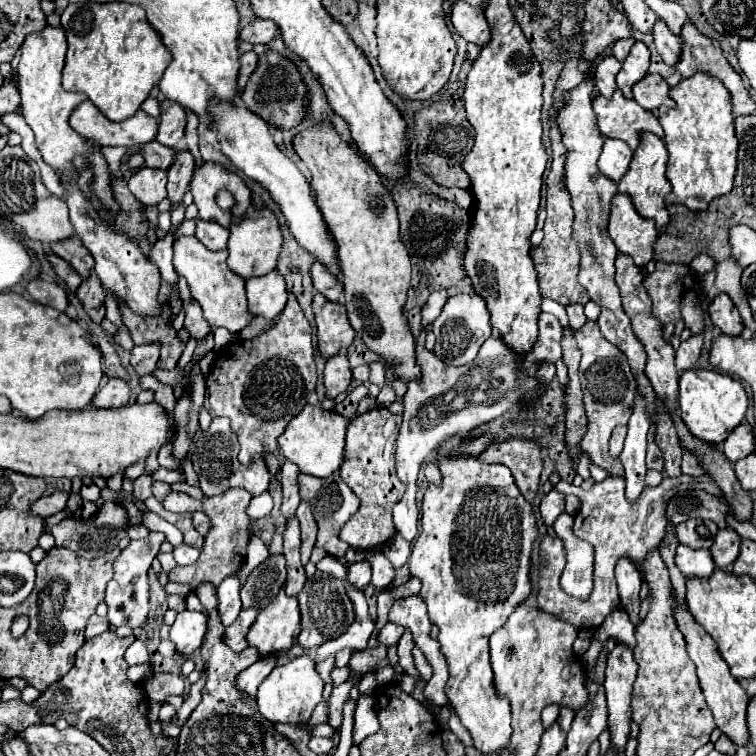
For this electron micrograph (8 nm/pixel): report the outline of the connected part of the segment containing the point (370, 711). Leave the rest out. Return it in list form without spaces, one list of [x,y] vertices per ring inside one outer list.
[[[360,696],[356,714],[354,714],[353,744],[360,746],[360,742],[374,734],[380,728],[378,718],[376,718],[376,700],[374,696]]]

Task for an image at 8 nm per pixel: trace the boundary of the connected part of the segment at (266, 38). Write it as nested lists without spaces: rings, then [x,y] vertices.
[[[256,18],[254,22],[250,22],[248,26],[244,26],[240,30],[240,38],[250,44],[268,44],[270,40],[274,40],[276,30],[278,30],[278,26],[272,20]]]

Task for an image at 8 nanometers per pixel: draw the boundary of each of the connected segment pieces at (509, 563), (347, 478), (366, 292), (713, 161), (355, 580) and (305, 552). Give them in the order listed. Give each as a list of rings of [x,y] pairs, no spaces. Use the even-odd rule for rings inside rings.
[[[438,456],[442,484],[430,484],[422,502],[422,534],[418,536],[408,568],[422,582],[420,598],[428,606],[428,618],[438,626],[440,650],[448,662],[446,696],[460,722],[470,732],[474,748],[482,754],[502,752],[512,736],[510,702],[494,688],[494,672],[488,654],[488,636],[492,636],[510,616],[510,612],[530,596],[530,552],[536,540],[536,518],[530,502],[520,494],[510,468],[488,464],[472,456]]]
[[[374,408],[366,414],[360,414],[346,432],[346,450],[342,462],[342,480],[354,490],[360,498],[358,512],[342,526],[340,540],[358,550],[369,551],[384,545],[394,537],[394,522],[392,508],[404,496],[404,484],[398,480],[394,472],[394,452],[396,452],[396,436],[402,424],[402,416],[392,414],[388,408]],[[354,524],[360,524],[358,540],[354,544]]]
[[[320,124],[304,130],[294,138],[294,150],[300,156],[300,160],[306,164],[312,176],[312,190],[316,192],[316,202],[322,212],[322,218],[326,222],[326,228],[336,244],[338,250],[338,262],[340,262],[340,276],[344,284],[346,294],[346,310],[348,320],[352,328],[356,330],[356,336],[362,338],[362,342],[376,352],[386,364],[390,364],[396,372],[396,376],[402,382],[420,382],[422,370],[416,362],[416,338],[410,332],[408,318],[402,314],[406,304],[406,294],[410,290],[410,256],[400,242],[398,236],[398,218],[396,218],[396,206],[394,200],[384,186],[382,176],[366,164],[364,156],[358,156],[346,142],[342,142],[340,134],[330,124]]]
[[[698,72],[680,80],[670,88],[676,108],[658,108],[658,120],[664,128],[664,142],[670,154],[666,164],[666,178],[672,184],[672,192],[666,196],[666,204],[684,204],[690,210],[706,210],[710,200],[730,192],[736,174],[738,140],[734,134],[734,116],[730,92],[706,72]]]
[[[360,560],[356,564],[352,564],[348,568],[348,578],[354,586],[358,588],[364,588],[366,584],[370,584],[370,578],[372,578],[372,566],[366,562],[366,560]]]
[[[306,500],[300,502],[296,514],[298,514],[298,520],[300,520],[300,528],[302,528],[302,548],[300,548],[300,552],[302,552],[302,564],[306,564],[310,560],[310,552],[312,552],[312,548],[316,544],[318,524],[316,524],[312,508],[310,508],[310,504]]]

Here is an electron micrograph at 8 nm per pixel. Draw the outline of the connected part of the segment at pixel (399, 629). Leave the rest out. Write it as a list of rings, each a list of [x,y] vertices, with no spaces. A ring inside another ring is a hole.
[[[388,622],[382,630],[380,630],[380,642],[386,644],[386,646],[392,646],[400,640],[400,636],[404,634],[404,626],[400,624],[394,624],[394,622]]]

